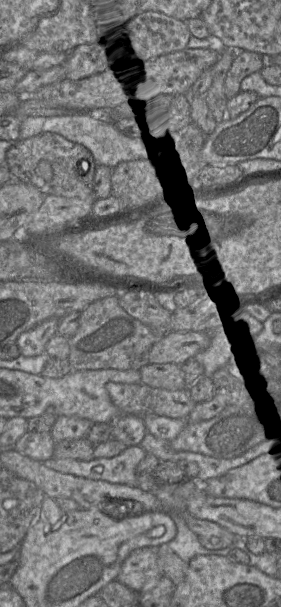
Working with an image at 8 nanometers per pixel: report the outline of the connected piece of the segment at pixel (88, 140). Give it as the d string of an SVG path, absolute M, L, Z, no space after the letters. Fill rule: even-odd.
M78 112L62 116L28 116L22 119L19 140L41 133L57 133L66 139L88 148L98 166L115 168L119 163L155 157L149 140L131 138L120 132L115 124L89 112Z

